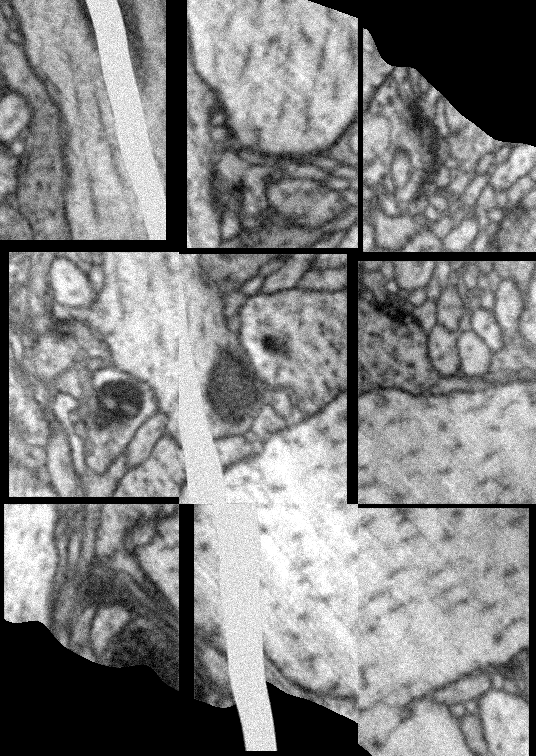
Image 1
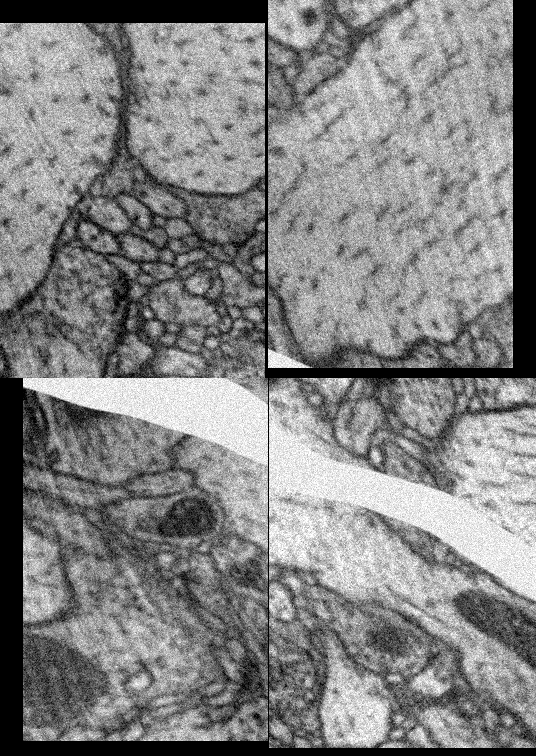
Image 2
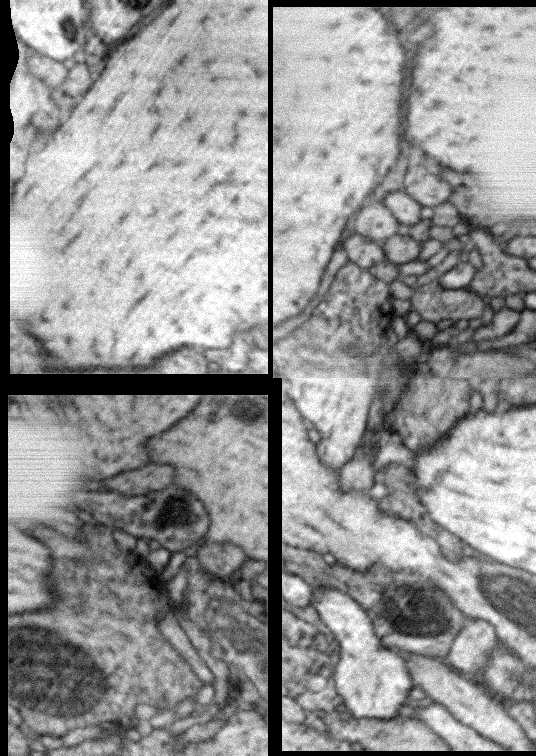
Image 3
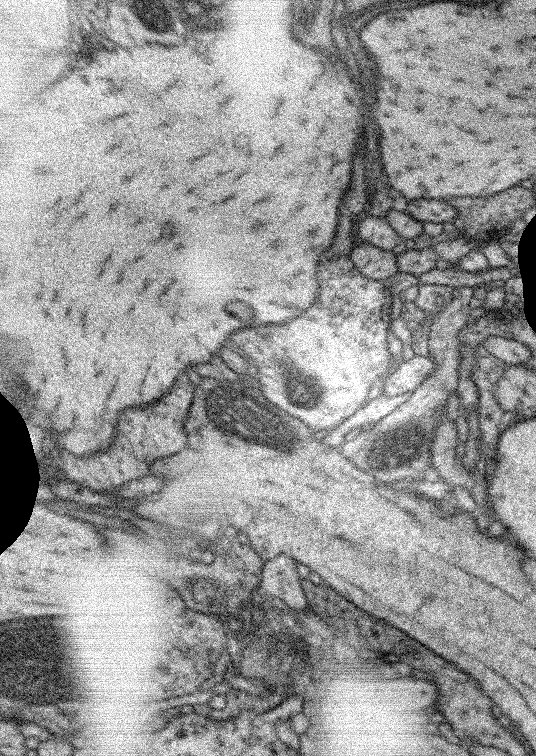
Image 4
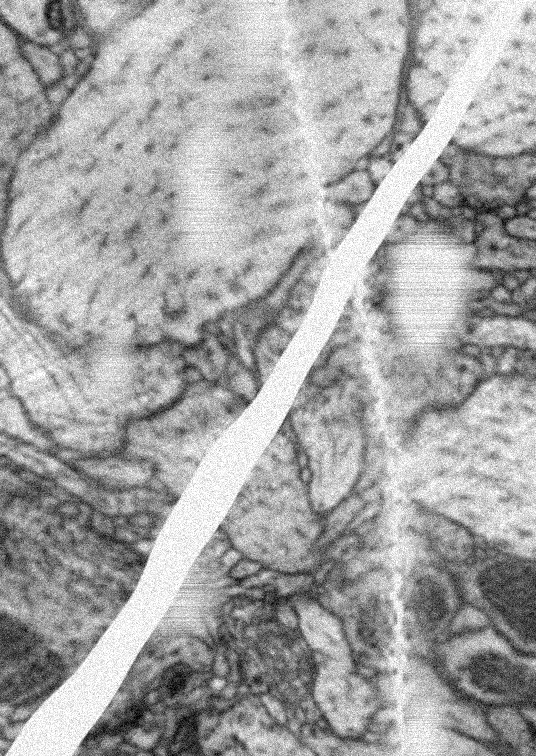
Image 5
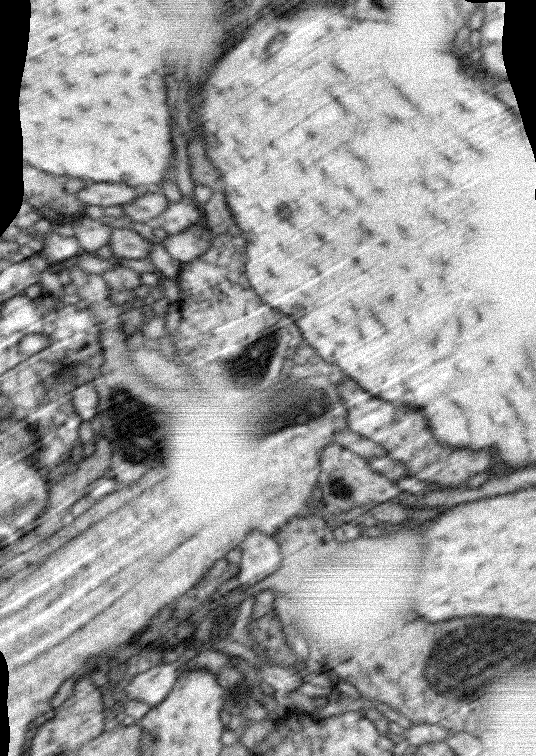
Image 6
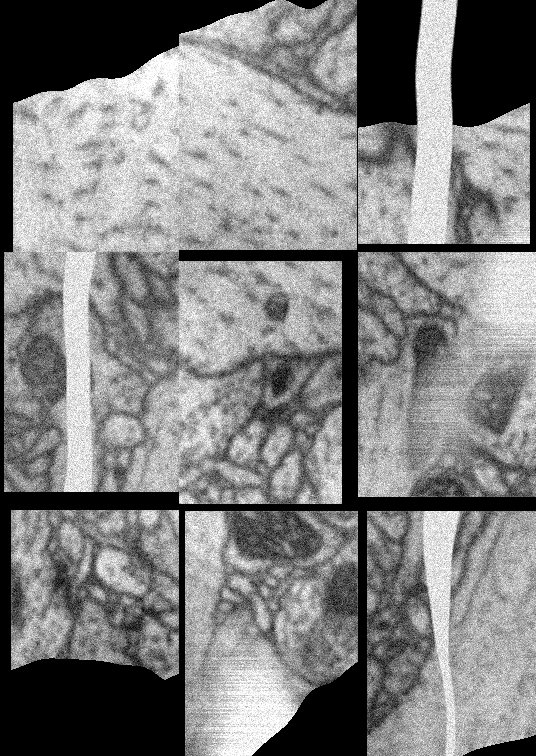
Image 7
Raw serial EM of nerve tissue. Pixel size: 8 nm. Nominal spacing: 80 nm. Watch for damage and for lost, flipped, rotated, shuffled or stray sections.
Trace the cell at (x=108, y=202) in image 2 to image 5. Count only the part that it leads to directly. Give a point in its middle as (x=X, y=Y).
(x=356, y=186)

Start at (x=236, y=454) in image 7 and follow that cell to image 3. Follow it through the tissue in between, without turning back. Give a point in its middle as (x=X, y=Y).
(x=364, y=251)

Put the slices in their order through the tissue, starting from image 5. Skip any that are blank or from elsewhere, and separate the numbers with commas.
5, 3, 2, 1, 4, 6, 7

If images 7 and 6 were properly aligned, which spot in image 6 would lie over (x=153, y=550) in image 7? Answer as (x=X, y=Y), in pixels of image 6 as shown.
(x=53, y=200)

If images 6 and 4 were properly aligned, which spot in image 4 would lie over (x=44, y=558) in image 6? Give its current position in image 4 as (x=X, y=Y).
(x=506, y=554)

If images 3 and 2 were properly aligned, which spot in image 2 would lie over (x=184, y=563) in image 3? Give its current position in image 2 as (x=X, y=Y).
(x=195, y=561)

